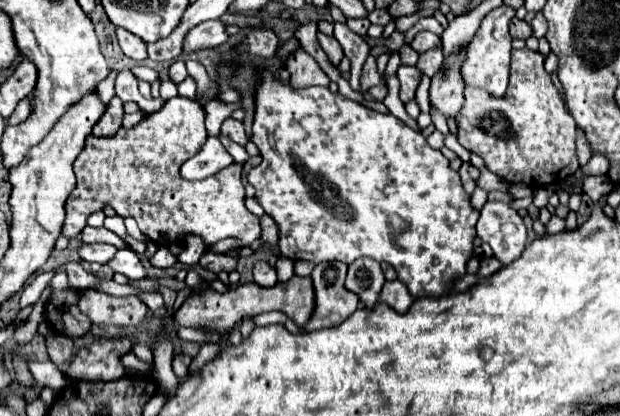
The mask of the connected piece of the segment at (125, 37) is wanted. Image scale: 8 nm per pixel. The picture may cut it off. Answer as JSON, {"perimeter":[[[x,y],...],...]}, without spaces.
{"perimeter":[[[118,28],[116,34],[118,34],[120,48],[128,58],[132,58],[132,60],[146,60],[148,58],[146,44],[142,44],[142,40],[138,40],[138,36],[134,36],[132,32],[126,32],[124,28]]]}

